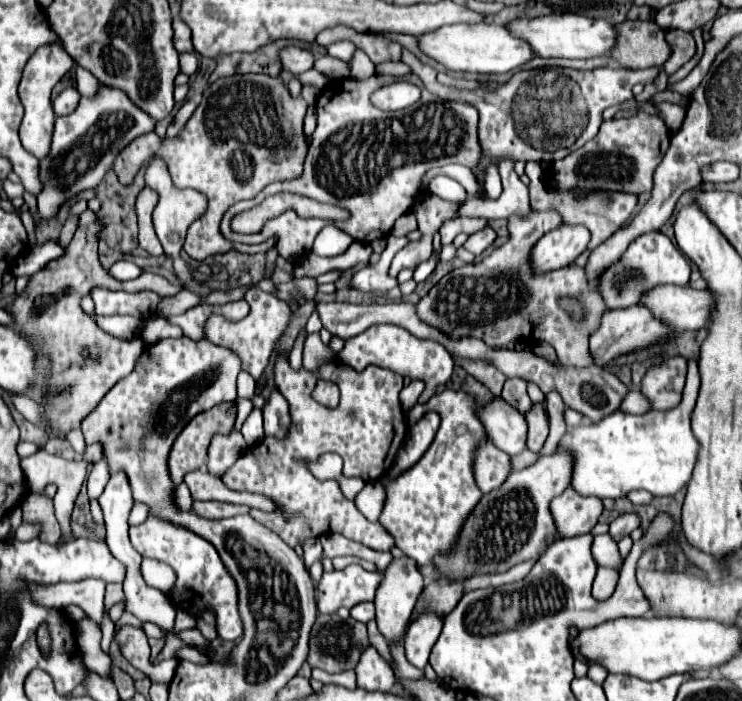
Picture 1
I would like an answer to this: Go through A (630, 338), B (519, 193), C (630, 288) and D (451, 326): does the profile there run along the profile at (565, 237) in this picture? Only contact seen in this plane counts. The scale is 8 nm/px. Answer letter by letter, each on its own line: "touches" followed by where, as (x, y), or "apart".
A: apart
B: apart
C: apart
D: touches (533, 246)

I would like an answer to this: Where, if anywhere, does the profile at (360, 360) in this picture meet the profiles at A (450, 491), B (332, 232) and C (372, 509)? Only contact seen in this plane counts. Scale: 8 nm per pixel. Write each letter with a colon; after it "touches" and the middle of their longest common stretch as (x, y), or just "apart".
A: touches (428, 399)
B: apart
C: apart

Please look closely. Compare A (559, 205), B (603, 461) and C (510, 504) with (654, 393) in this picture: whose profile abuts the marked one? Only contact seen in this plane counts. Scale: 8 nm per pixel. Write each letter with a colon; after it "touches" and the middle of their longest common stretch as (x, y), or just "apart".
A: apart
B: touches (681, 394)
C: apart

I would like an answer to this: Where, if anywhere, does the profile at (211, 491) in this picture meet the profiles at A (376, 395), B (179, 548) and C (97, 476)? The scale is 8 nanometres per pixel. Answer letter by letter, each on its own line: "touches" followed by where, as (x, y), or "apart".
A: touches (251, 492)
B: apart
C: apart

